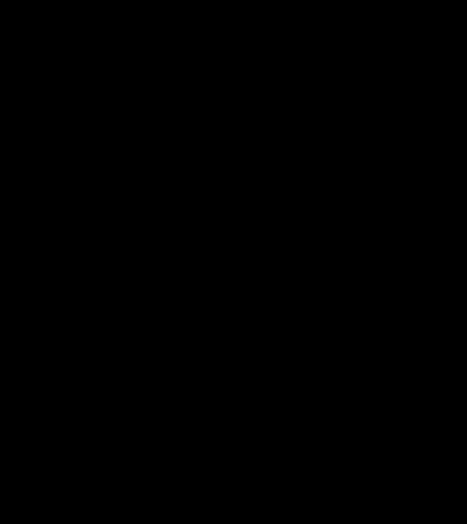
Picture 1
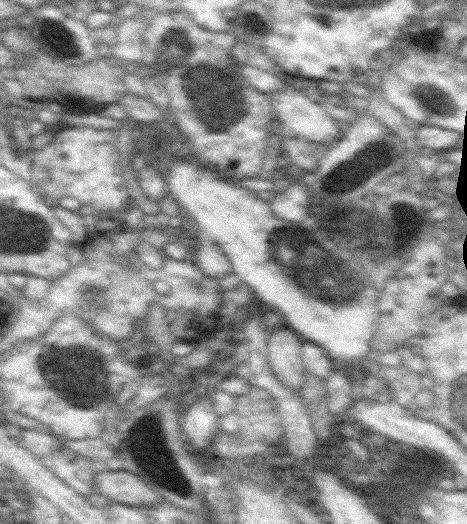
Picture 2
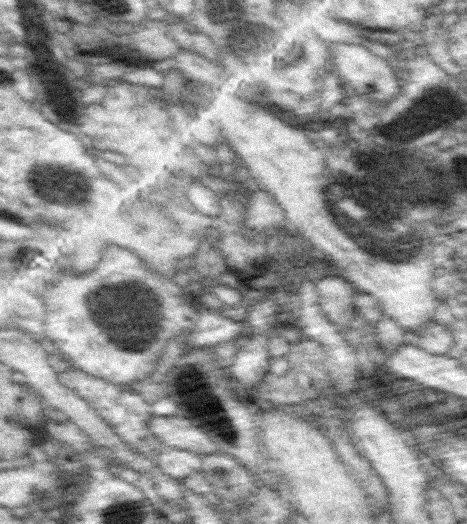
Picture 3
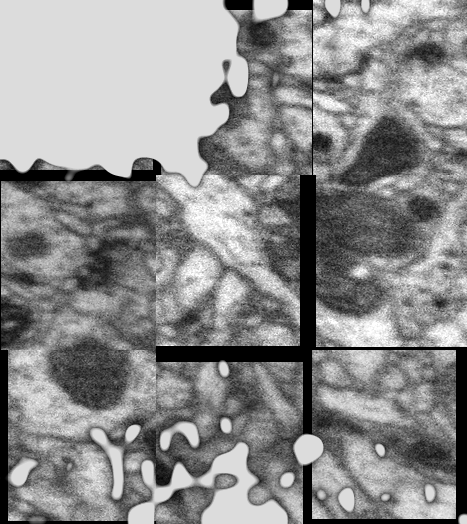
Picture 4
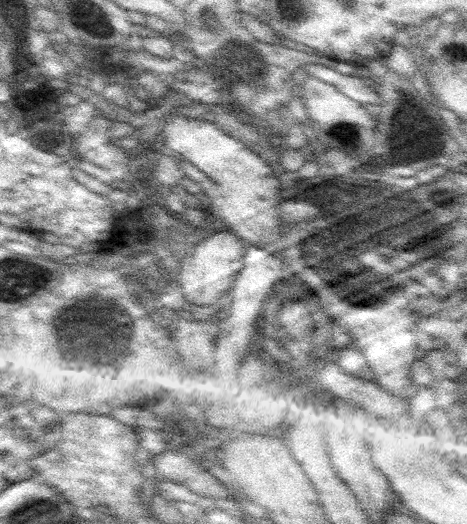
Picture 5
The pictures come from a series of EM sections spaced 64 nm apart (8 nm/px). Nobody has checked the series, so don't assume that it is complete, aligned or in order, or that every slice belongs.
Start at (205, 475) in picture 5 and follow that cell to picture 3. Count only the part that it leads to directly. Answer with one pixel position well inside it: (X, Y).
(176, 432)

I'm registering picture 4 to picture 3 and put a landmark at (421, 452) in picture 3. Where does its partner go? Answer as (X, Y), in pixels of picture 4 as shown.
(372, 494)

